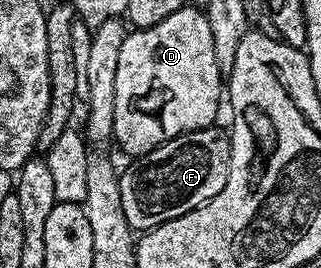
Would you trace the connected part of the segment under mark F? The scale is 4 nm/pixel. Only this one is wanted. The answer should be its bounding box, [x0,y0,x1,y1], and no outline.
[119,126,230,234]

